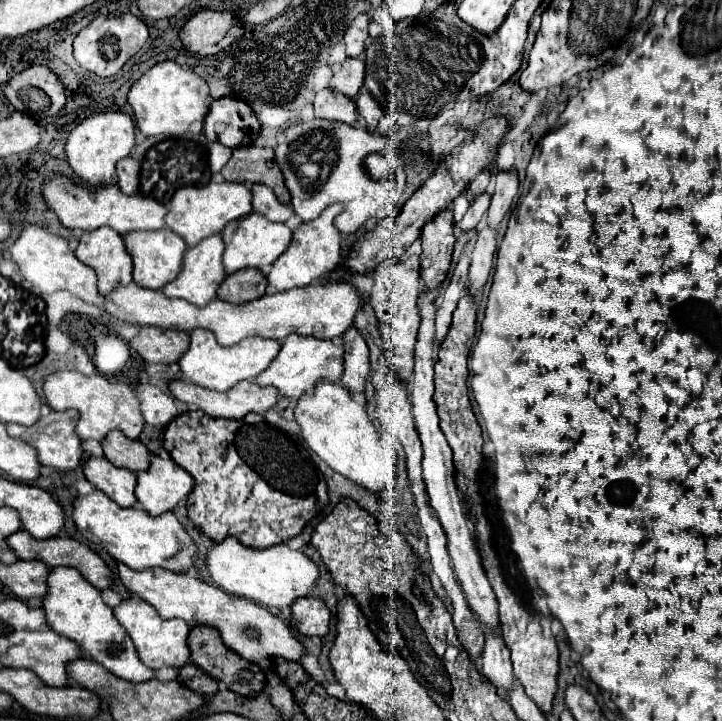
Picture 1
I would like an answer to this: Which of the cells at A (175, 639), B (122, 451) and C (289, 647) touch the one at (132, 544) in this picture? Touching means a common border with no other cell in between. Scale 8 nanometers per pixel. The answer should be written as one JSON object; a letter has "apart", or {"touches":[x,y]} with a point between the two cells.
{"A":"apart","B":"apart","C":{"touches":[151,567]}}

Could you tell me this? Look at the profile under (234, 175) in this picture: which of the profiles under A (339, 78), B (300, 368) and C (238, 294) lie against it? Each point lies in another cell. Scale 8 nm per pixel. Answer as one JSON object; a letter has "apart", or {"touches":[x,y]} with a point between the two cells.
{"A":"apart","B":"apart","C":"apart"}

